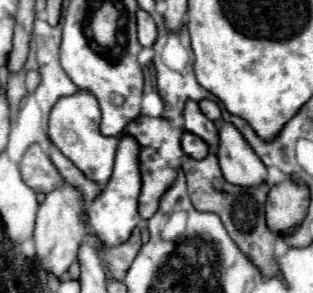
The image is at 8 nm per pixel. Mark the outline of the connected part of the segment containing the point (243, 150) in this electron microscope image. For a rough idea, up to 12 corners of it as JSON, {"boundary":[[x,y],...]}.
{"boundary":[[231,123],[217,157],[223,177],[259,187],[267,167]]}

